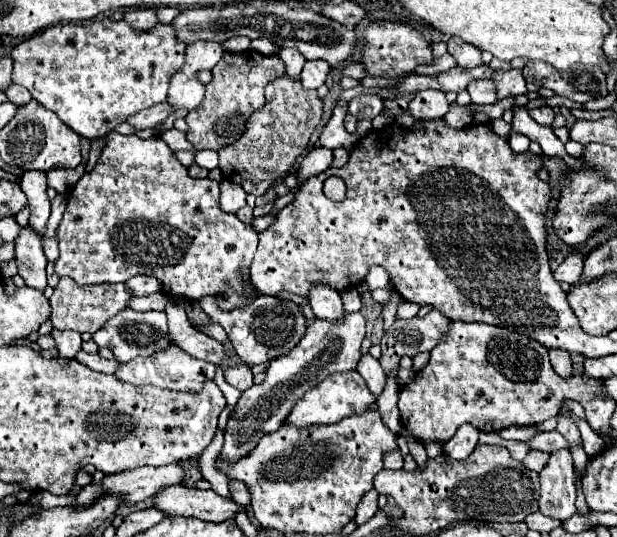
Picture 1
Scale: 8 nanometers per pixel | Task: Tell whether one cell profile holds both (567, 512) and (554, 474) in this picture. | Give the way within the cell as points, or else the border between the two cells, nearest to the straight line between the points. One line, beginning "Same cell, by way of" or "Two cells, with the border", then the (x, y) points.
Same cell, by way of (560, 491)

